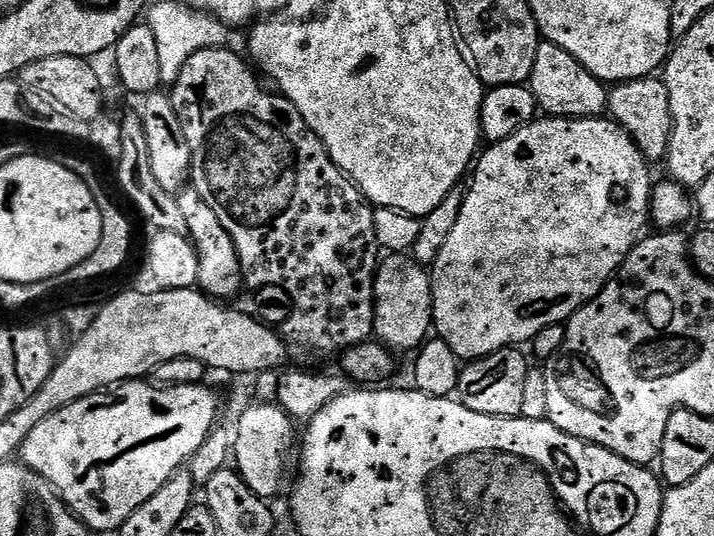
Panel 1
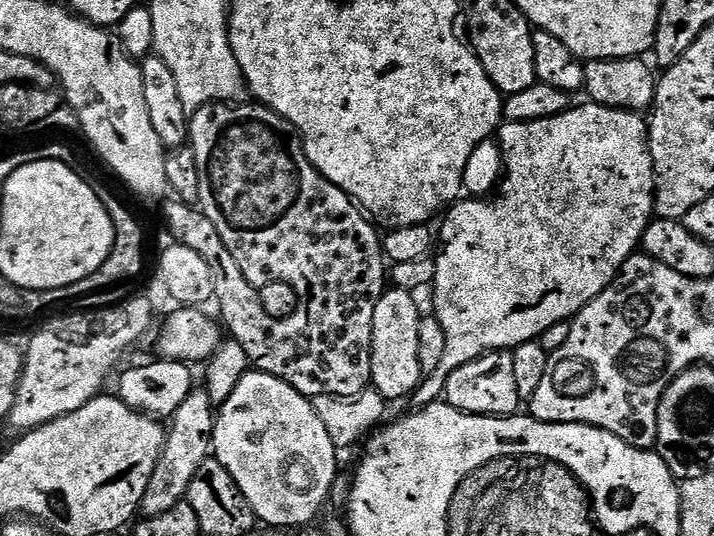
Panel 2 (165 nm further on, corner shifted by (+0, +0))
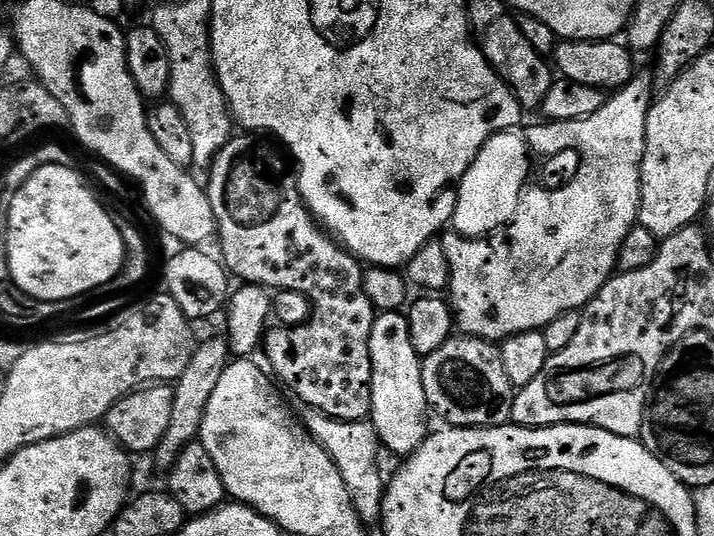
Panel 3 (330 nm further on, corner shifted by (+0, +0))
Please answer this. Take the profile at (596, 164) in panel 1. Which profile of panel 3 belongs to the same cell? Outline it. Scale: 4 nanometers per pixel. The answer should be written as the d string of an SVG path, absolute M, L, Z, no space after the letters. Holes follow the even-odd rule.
M637 71L633 75L631 82L625 84L623 88L613 91L605 99L602 110L597 110L594 114L590 114L590 118L548 120L543 122L544 124L534 125L529 132L526 132L527 144L533 153L544 152L543 154L551 154L564 150L576 150L581 156L581 168L578 170L577 177L568 186L562 186L560 189L550 189L545 186L529 187L520 199L517 212L513 214L512 220L503 229L502 235L504 237L501 240L494 240L496 238L468 239L453 230L443 237L442 243L446 250L446 258L450 258L450 282L447 286L447 291L452 292L452 296L450 295L450 307L454 313L455 323L463 335L476 336L480 340L503 342L509 336L513 336L518 332L542 330L547 324L554 322L554 318L558 318L558 314L583 309L584 305L591 302L600 293L607 280L612 279L618 268L622 242L626 242L626 234L630 234L630 230L637 227L640 219L640 167L646 150L646 118L648 117L648 111L652 108L653 99L651 71Z

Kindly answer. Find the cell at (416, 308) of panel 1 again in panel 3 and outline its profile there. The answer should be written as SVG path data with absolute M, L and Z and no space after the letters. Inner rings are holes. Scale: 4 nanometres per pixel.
M403 311L381 312L377 315L370 334L370 358L372 359L372 414L370 423L376 428L379 443L389 448L399 458L407 458L416 451L417 446L430 434L424 425L424 415L429 415L426 390L422 386L422 358L410 342L410 326Z

